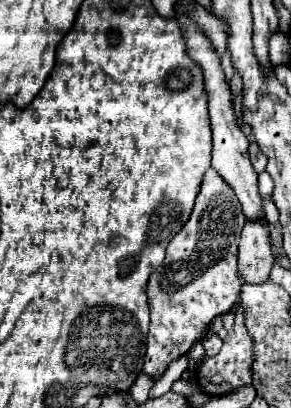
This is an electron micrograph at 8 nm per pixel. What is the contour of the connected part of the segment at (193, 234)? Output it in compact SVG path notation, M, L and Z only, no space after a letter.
M210 168L204 176L190 220L170 240L164 262L148 280L150 332L144 358L146 374L162 374L172 360L184 356L194 342L200 342L206 336L210 322L216 316L230 312L238 302L240 276L236 258L244 224L246 218L242 216L242 206L232 188Z

